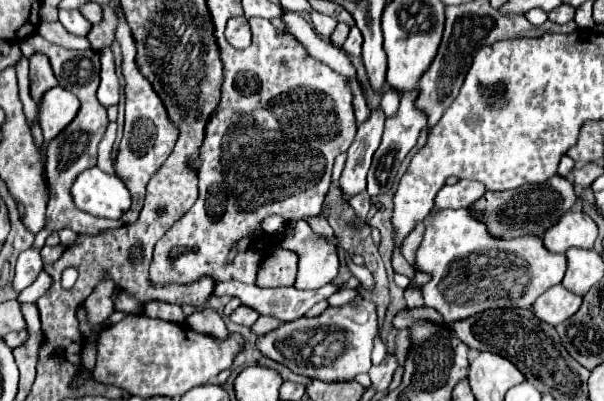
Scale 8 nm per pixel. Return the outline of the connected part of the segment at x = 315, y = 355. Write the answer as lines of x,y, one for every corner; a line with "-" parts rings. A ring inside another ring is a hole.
357,296
351,304
339,308
327,308
319,316
301,316
293,322
281,324
273,332
261,336
257,340
257,348
271,360
285,364
291,372
333,382
333,380
353,380
361,372
369,372
371,368
371,350
373,340
379,332
377,308
371,300
-
337,330
345,330
345,346
343,352
335,358
335,342

